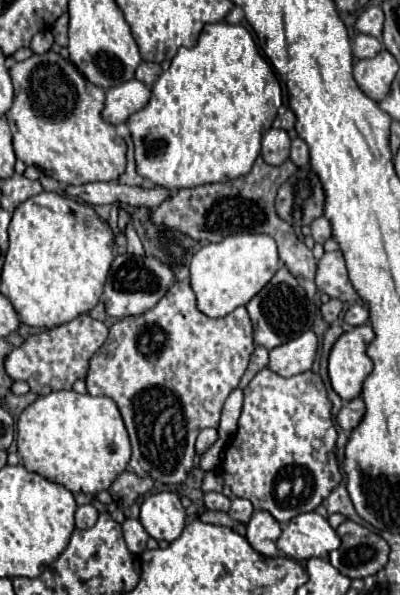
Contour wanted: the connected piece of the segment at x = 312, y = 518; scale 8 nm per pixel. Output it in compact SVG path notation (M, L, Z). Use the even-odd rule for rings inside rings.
M309 511L283 525L277 547L295 561L307 561L311 557L327 559L339 547L339 537L325 517Z

